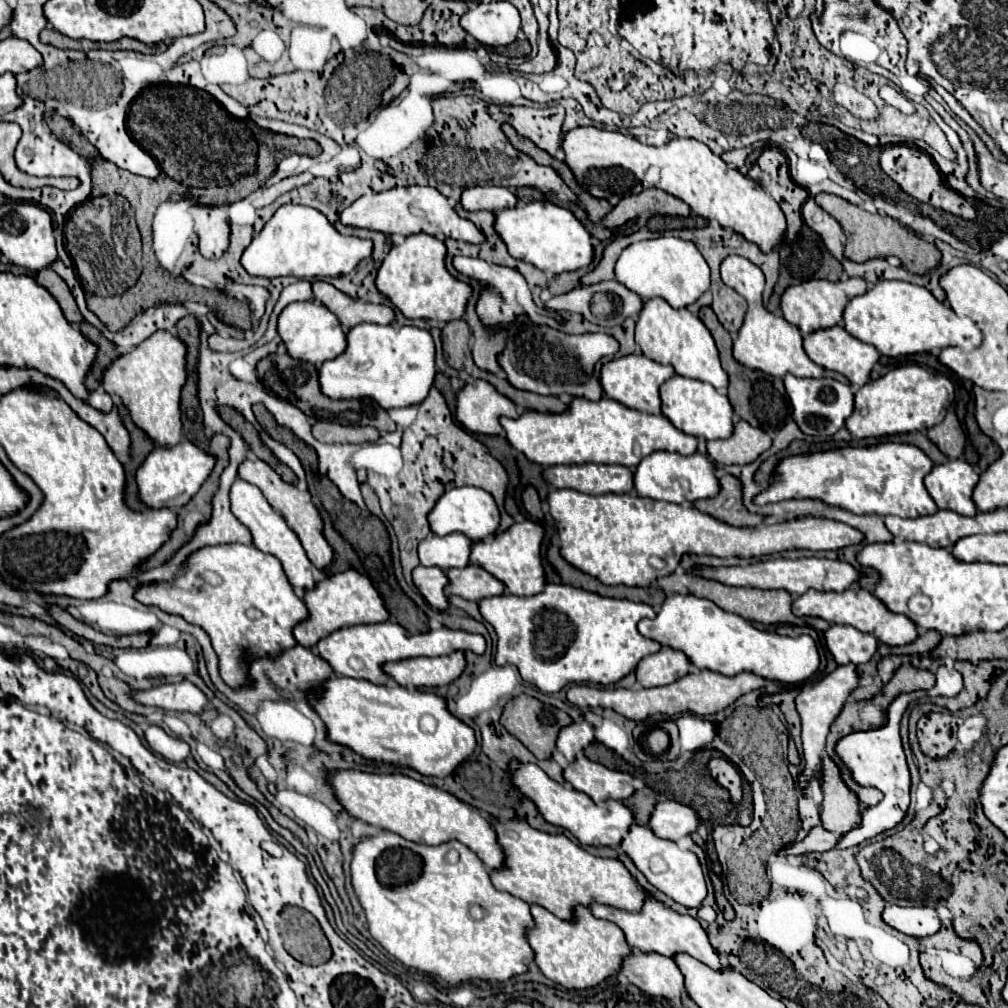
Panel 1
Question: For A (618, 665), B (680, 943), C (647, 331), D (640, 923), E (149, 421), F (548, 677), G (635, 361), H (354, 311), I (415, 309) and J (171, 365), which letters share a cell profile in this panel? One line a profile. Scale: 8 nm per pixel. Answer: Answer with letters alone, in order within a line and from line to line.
A F
B D
C
E J
G
H
I

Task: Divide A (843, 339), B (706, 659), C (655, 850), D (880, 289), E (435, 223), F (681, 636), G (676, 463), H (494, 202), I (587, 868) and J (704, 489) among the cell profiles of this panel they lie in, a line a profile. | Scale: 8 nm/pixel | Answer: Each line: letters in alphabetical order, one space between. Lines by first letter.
A
B F
C
D
E
G J
H
I

